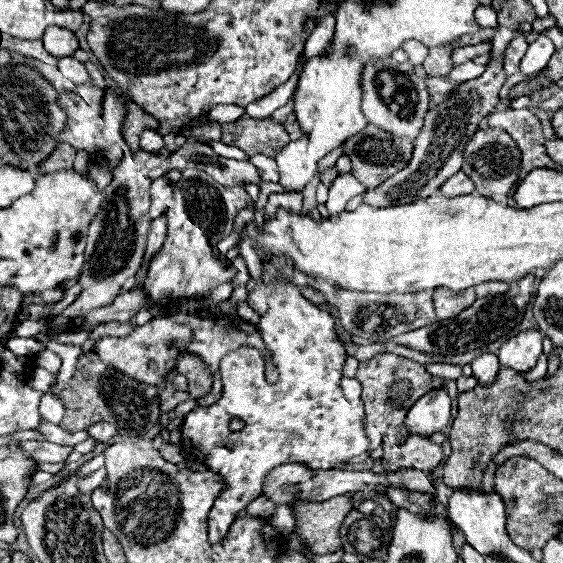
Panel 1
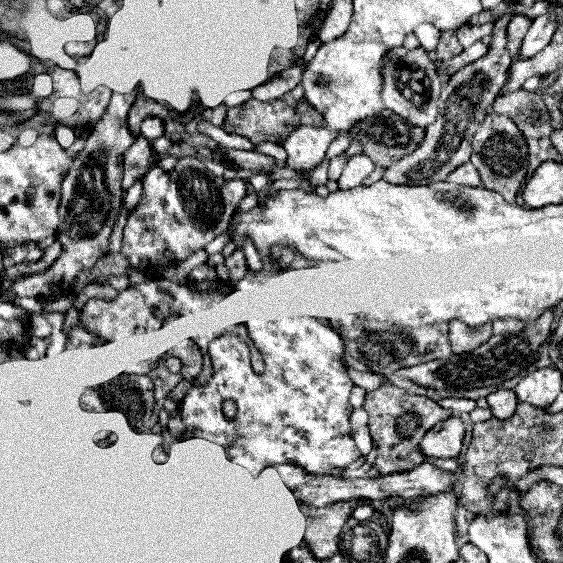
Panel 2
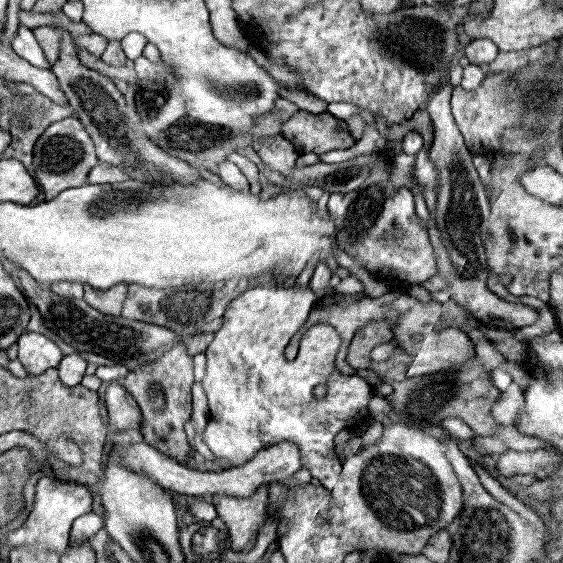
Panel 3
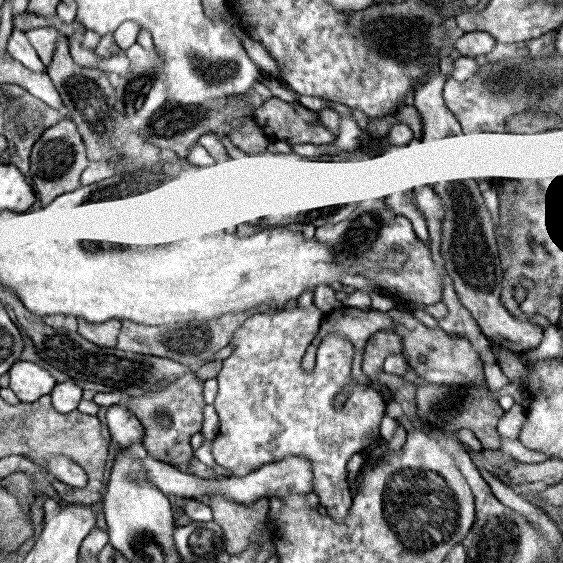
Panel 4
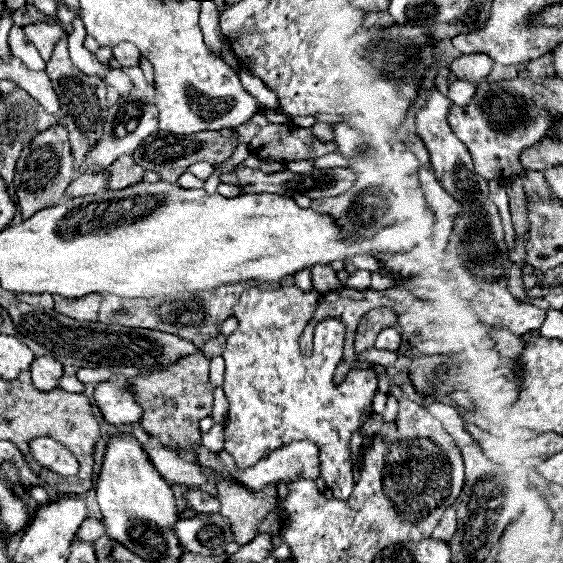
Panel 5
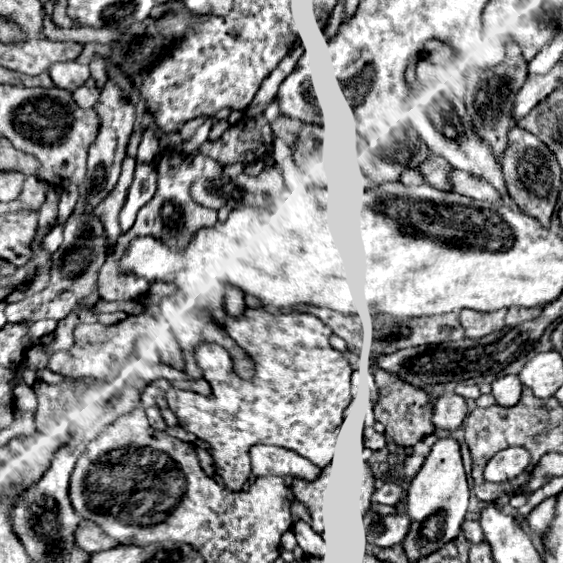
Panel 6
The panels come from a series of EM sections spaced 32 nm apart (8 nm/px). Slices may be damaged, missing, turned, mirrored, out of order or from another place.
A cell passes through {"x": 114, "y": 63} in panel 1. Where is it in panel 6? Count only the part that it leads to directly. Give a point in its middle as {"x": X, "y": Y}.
{"x": 196, "y": 66}

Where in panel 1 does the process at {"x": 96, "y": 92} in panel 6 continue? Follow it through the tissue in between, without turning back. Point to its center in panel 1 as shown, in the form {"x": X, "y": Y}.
{"x": 70, "y": 69}

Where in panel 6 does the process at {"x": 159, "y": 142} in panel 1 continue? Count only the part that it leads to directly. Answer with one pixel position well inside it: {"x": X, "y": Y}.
{"x": 149, "y": 151}

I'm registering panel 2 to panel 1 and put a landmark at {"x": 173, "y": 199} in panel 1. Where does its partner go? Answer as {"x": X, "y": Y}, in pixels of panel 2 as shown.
{"x": 167, "y": 191}

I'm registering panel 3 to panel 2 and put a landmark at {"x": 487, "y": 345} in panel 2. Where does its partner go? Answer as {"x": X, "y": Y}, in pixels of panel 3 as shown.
{"x": 88, "y": 309}

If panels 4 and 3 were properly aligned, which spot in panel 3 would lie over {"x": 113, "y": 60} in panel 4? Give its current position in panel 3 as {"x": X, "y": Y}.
{"x": 120, "y": 68}

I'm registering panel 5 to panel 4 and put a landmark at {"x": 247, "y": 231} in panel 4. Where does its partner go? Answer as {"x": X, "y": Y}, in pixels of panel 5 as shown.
{"x": 231, "y": 195}

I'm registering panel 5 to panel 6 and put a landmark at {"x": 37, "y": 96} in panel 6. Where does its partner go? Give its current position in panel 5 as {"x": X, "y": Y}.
{"x": 507, "y": 85}

